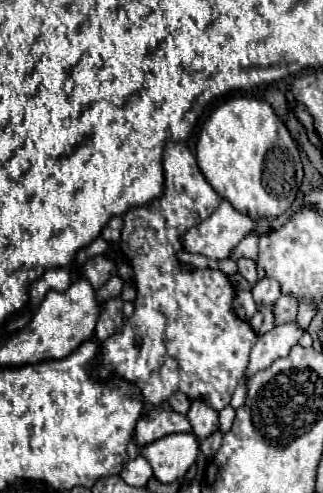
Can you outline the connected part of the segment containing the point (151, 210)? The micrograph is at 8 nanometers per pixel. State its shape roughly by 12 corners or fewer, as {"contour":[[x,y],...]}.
{"contour":[[182,141],[124,215],[134,315],[92,375],[230,405],[256,335],[184,233],[220,205]]}

